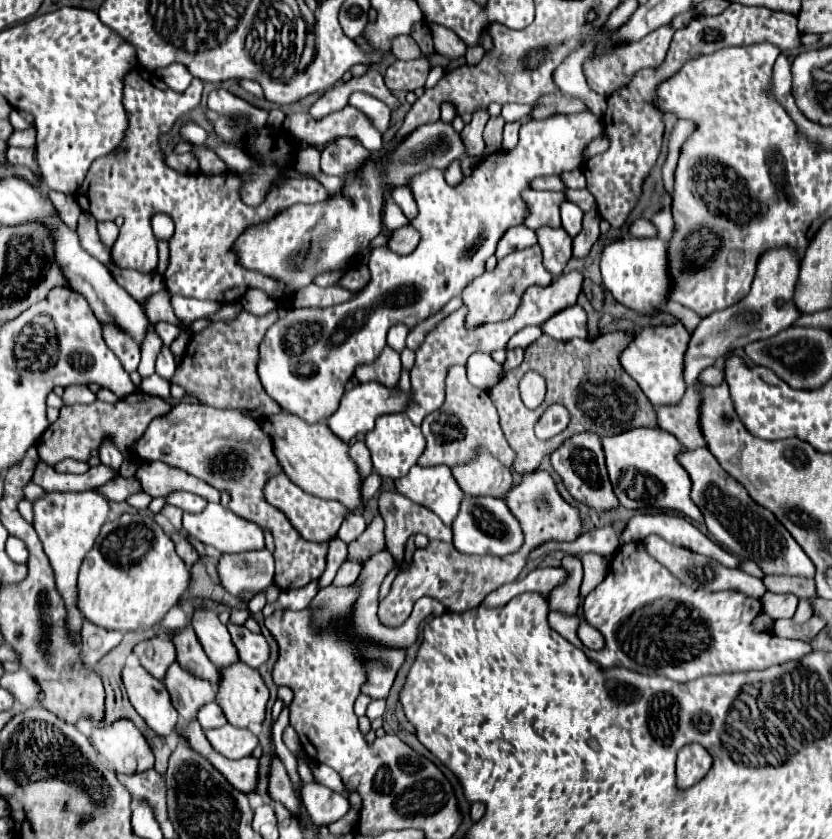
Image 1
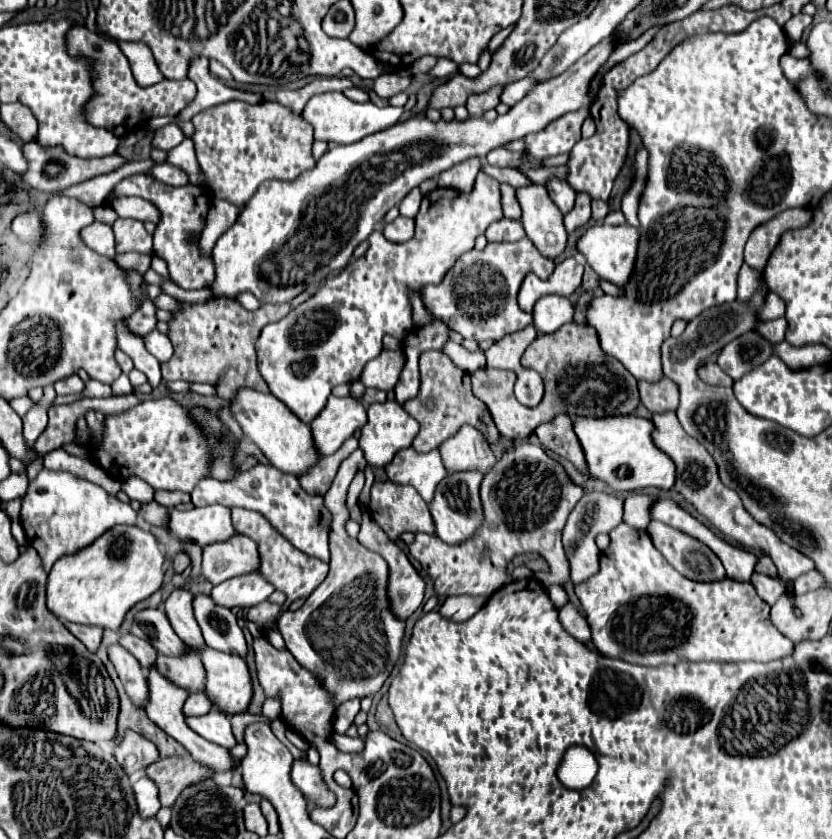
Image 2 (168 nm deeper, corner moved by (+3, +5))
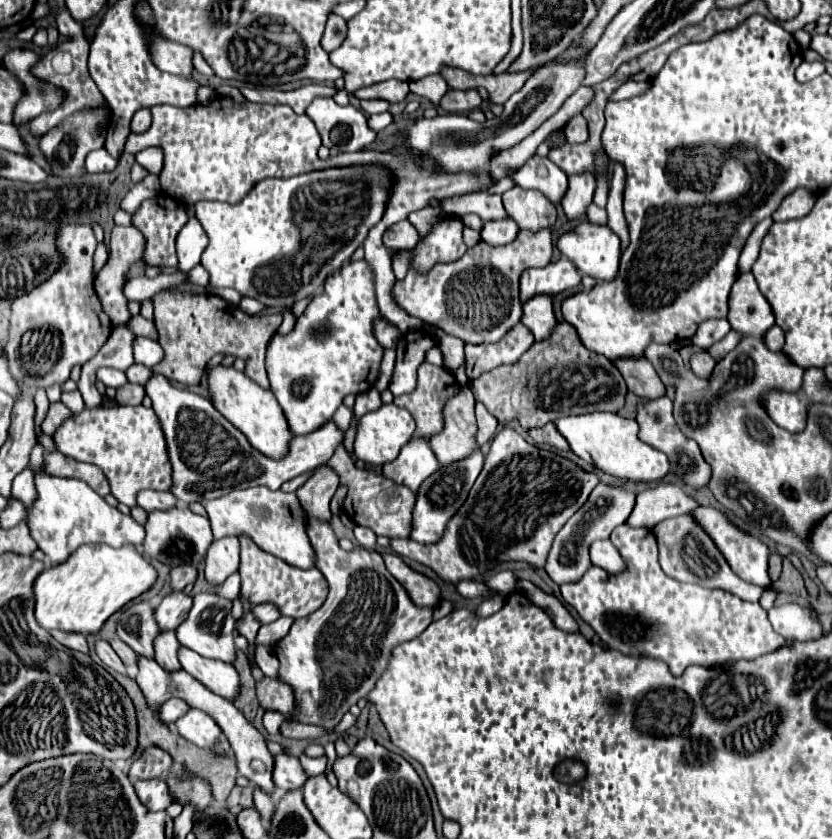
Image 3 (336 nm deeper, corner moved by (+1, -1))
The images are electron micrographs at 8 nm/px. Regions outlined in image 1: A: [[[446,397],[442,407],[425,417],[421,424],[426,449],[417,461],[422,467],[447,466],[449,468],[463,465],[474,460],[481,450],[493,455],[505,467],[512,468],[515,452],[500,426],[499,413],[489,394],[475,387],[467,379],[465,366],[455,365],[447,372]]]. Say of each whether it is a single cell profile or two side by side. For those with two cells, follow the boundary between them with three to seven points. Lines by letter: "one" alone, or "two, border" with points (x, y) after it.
A: one

